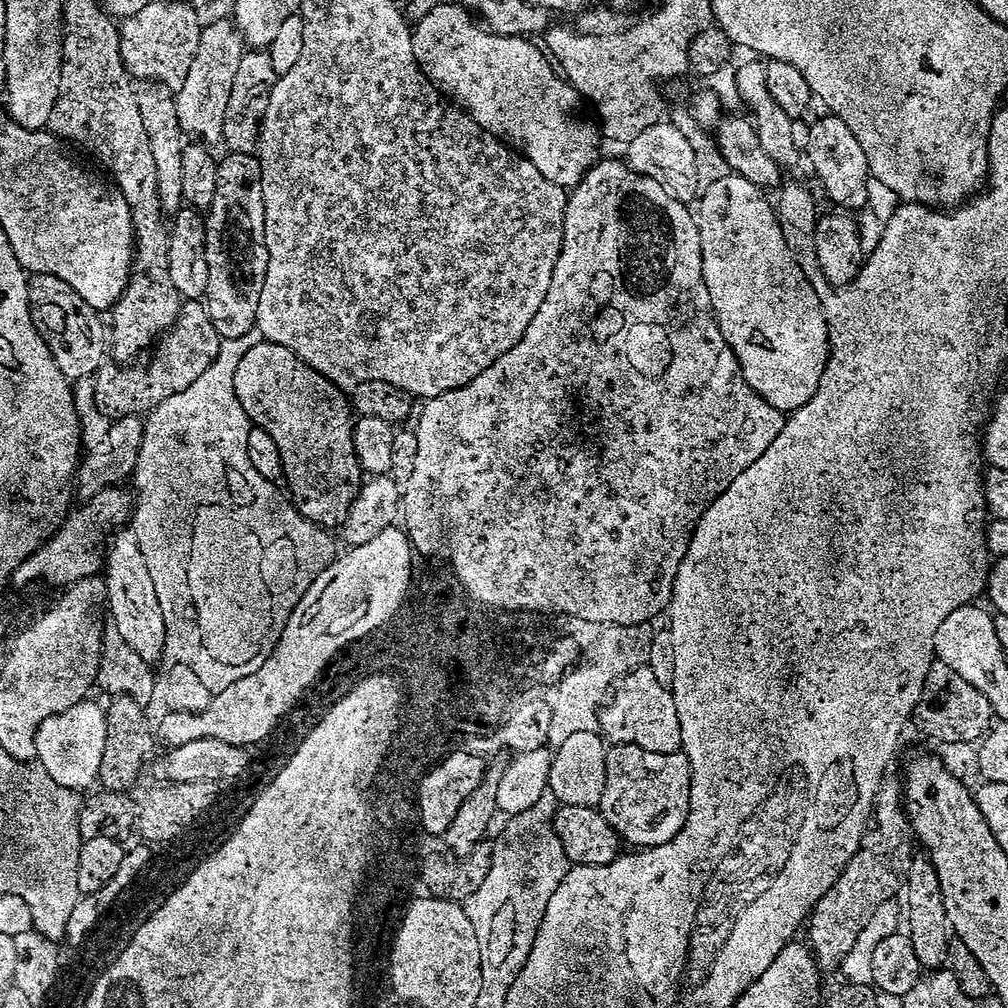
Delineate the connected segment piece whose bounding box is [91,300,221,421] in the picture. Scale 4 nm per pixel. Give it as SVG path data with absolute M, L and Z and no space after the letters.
M184 300L174 323L159 337L151 353L152 361L145 368L105 362L96 369L91 384L97 410L108 416L109 421L120 420L124 416L147 414L158 406L158 402L166 402L166 398L189 391L212 365L214 358L218 358L220 341L207 307L200 300Z

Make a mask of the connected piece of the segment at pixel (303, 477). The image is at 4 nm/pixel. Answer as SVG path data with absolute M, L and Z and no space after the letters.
M267 342L250 346L250 350L242 354L242 362L238 362L234 370L234 390L249 421L255 427L266 430L266 434L270 434L278 445L284 471L282 480L288 483L286 492L292 505L312 524L319 524L325 530L340 526L362 485L362 471L352 448L354 416L350 411L349 397L309 364L286 350L286 346Z

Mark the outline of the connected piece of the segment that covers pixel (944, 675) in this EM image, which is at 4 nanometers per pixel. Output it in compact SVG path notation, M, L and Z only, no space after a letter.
M929 663L918 702L912 707L911 727L916 727L926 739L937 740L940 744L968 744L971 740L979 741L993 723L990 702L986 702L966 678L958 678L950 666Z

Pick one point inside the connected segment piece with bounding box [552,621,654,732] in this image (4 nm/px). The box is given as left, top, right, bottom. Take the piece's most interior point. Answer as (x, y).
(615, 651)

